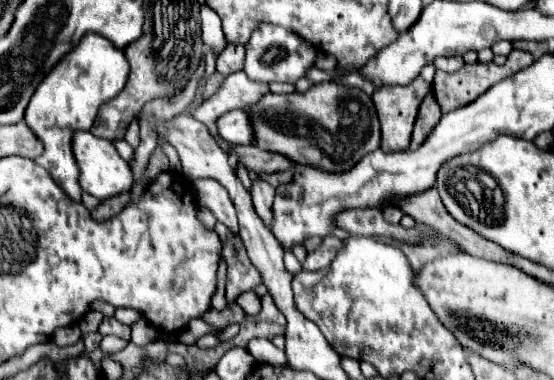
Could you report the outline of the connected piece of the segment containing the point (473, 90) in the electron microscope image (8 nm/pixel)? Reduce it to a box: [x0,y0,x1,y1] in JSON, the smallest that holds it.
[432,50,534,114]

